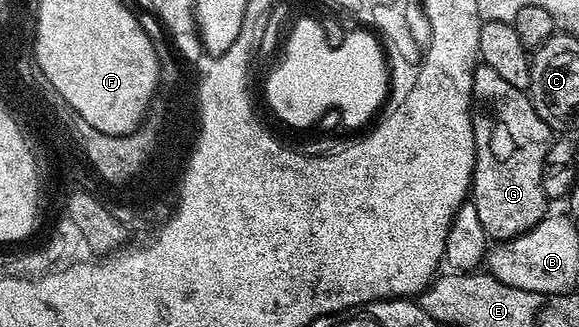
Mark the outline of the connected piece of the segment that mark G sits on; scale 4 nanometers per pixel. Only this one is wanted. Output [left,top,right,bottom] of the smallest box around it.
[470,64,554,242]

